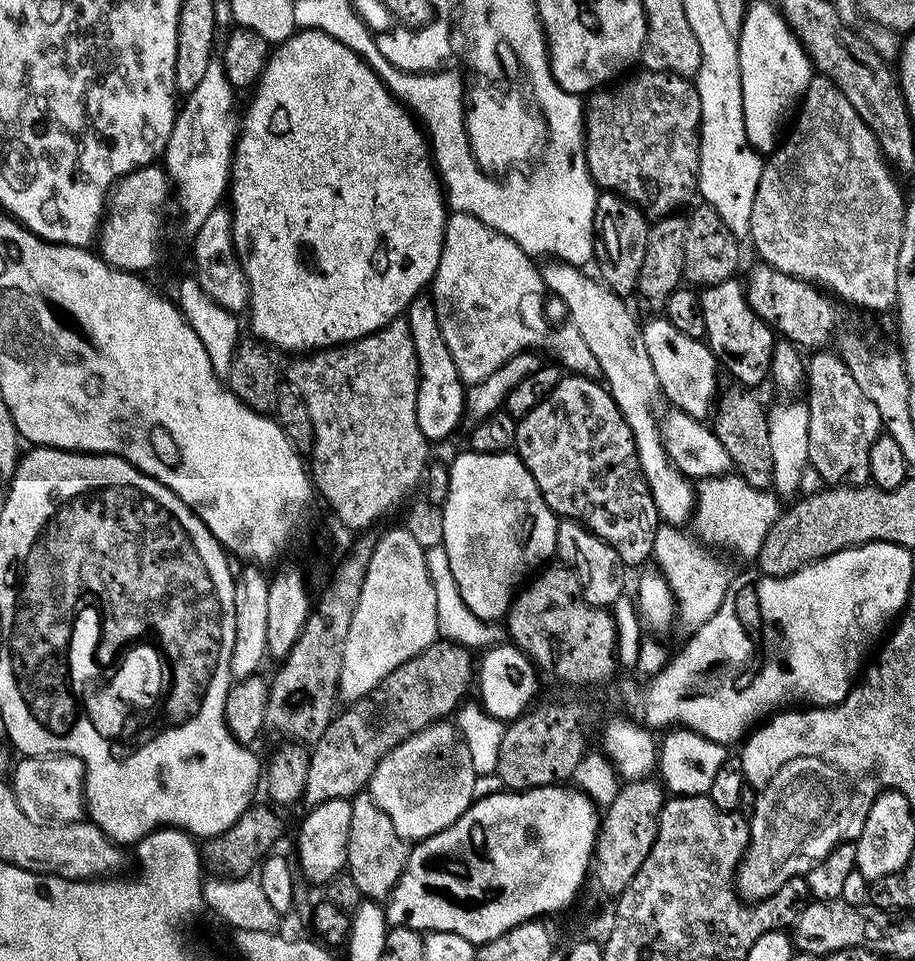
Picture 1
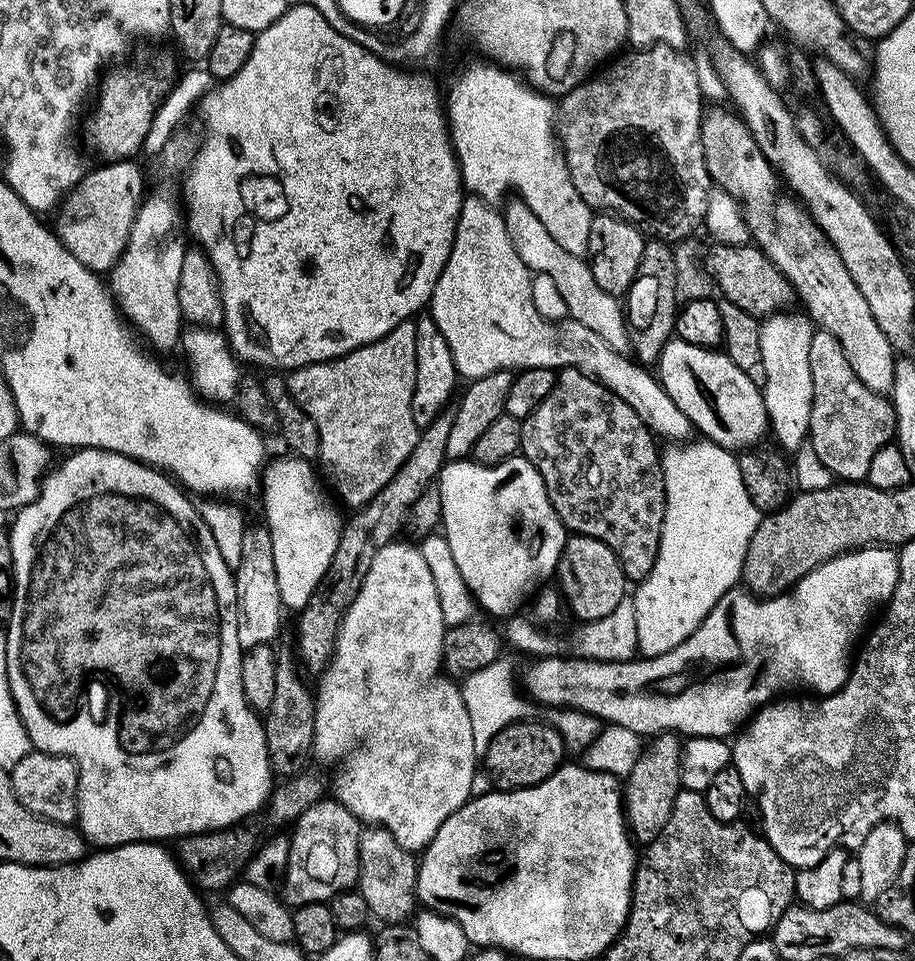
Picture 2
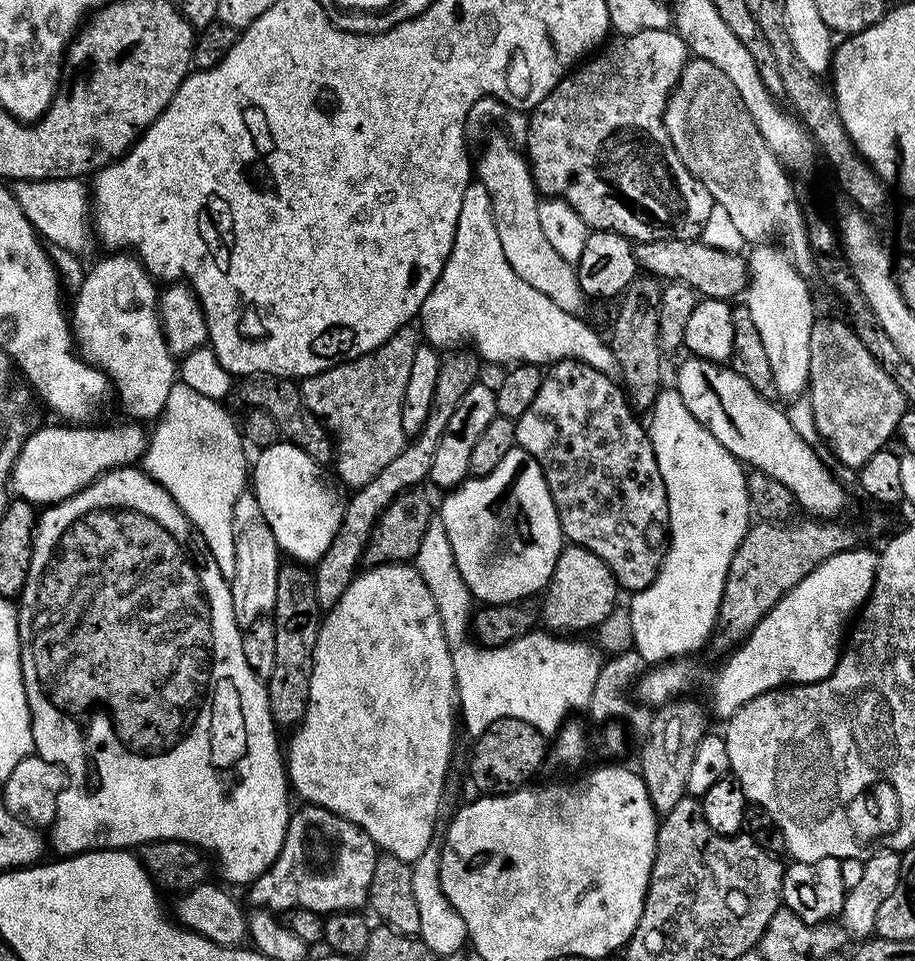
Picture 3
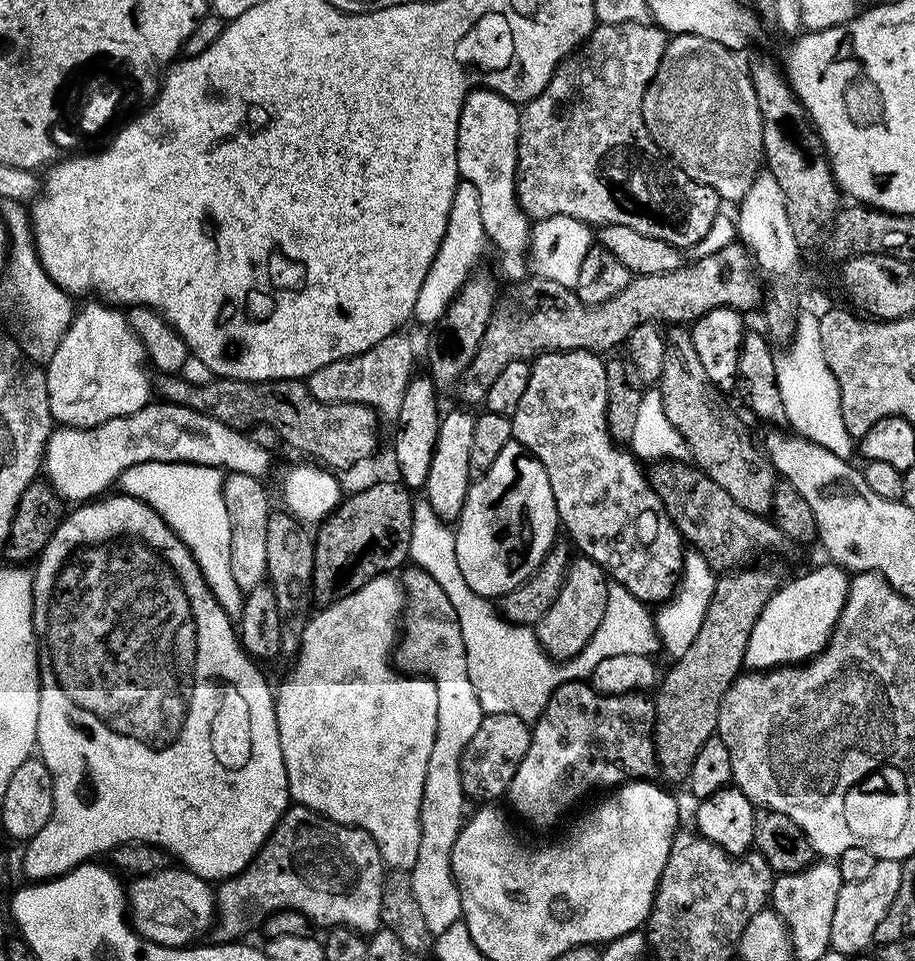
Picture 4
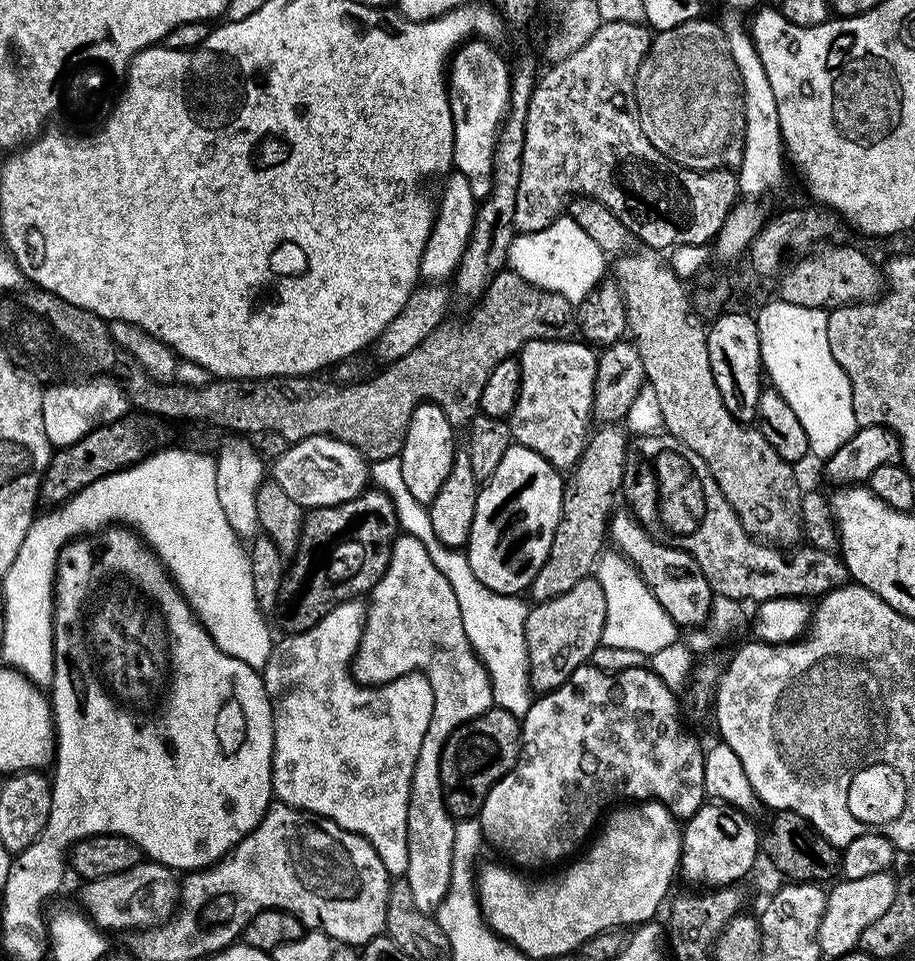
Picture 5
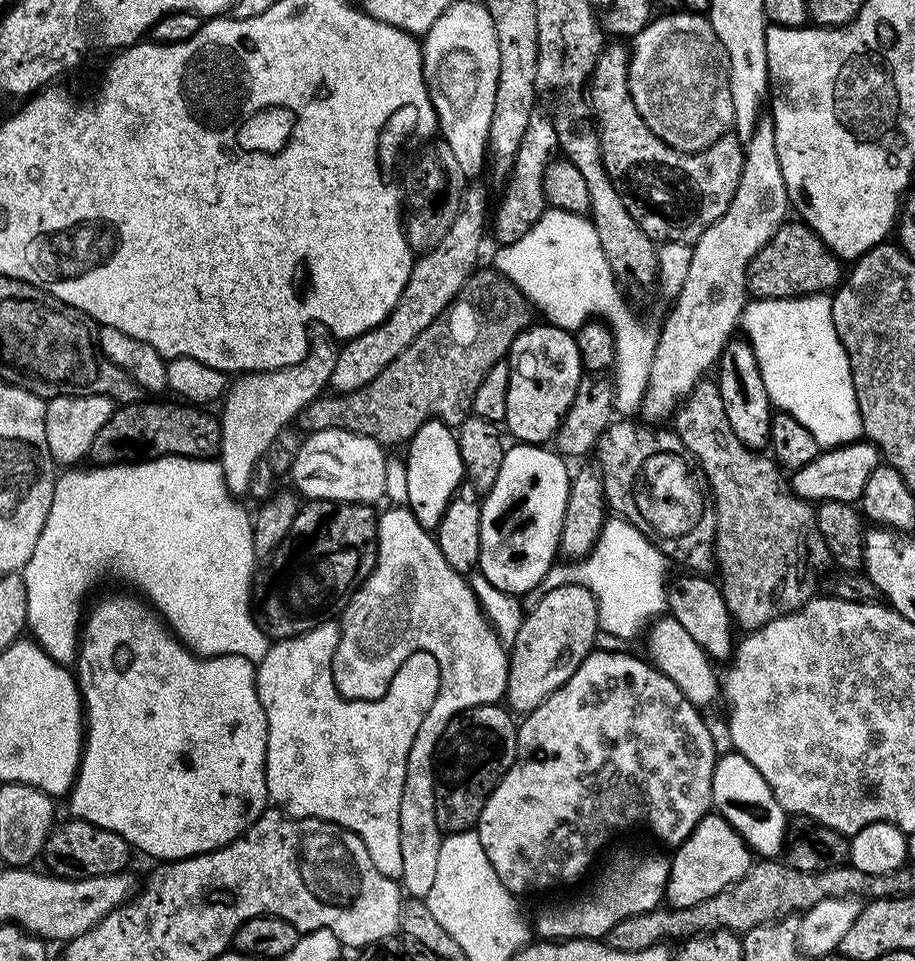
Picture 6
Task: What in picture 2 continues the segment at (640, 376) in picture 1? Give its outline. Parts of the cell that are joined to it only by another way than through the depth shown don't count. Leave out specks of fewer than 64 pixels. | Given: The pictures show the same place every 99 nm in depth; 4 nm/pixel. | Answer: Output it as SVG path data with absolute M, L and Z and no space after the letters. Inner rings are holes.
M509 199L503 205L502 215L506 222L506 234L510 234L510 242L514 242L518 258L522 258L529 272L533 274L541 272L542 275L552 279L557 294L564 299L564 304L568 307L567 315L573 320L582 322L582 326L590 326L590 330L594 330L594 334L598 334L598 338L602 338L602 342L606 342L606 346L610 346L615 352L627 353L628 321L624 318L621 301L606 294L606 290L602 290L602 286L594 282L594 274L587 259L583 256L572 256L570 250L554 242L550 230L546 230L546 226L538 222L538 218L532 213L530 206L526 206L524 200Z

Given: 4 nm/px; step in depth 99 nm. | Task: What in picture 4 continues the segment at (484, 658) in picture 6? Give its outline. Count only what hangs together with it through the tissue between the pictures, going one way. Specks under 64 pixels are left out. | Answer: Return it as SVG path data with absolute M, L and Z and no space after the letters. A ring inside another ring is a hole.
M408 566L402 572L404 610L402 631L394 652L394 664L401 673L426 676L438 690L438 730L434 734L434 748L430 750L430 762L426 765L426 782L422 786L422 810L420 811L420 837L418 859L410 869L414 898L422 910L422 919L433 934L450 930L461 923L460 895L452 873L452 851L460 829L464 826L466 797L460 778L462 750L470 738L474 738L485 716L474 694L474 682L470 682L470 670L466 670L466 646L462 642L462 630L446 598L446 590L426 574L426 570Z

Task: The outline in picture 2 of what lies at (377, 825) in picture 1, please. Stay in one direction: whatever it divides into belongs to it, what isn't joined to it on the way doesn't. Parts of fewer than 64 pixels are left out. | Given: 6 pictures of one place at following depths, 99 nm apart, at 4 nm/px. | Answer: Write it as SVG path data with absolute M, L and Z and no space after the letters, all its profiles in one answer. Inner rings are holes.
M361 827L358 838L360 878L358 891L366 898L366 906L373 917L385 925L402 924L413 919L418 908L416 899L417 853L407 852L385 828Z

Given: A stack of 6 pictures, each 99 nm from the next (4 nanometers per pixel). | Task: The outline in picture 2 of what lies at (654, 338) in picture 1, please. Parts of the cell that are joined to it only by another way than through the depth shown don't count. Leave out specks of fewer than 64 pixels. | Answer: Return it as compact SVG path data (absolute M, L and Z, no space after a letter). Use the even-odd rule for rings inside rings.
M673 338L662 350L659 368L658 379L661 386L666 394L670 394L670 398L674 398L674 406L678 406L678 410L682 410L686 418L690 418L693 429L700 432L701 437L729 450L752 450L763 441L760 439L764 432L766 436L770 425L761 385L750 382L750 378L746 378L746 374L742 374L742 370L738 370L738 366L734 366L734 362L730 362L730 358L723 351L700 348L697 344Z

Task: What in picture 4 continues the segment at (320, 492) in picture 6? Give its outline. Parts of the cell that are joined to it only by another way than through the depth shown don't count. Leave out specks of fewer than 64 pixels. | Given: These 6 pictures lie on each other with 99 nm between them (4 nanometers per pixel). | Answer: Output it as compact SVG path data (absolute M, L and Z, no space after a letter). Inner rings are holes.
M150 402L142 406L142 410L134 410L134 414L126 414L122 418L110 418L110 422L102 422L93 428L57 427L44 448L42 472L43 475L48 475L47 483L61 500L88 502L105 493L108 490L106 488L111 484L113 487L119 481L120 475L130 470L130 466L138 466L146 462L201 464L228 472L264 478L272 468L272 459L274 459L273 453L262 450L262 446L257 446L247 431L226 426L226 422L218 422L218 418L210 418L204 412L190 410L181 404Z

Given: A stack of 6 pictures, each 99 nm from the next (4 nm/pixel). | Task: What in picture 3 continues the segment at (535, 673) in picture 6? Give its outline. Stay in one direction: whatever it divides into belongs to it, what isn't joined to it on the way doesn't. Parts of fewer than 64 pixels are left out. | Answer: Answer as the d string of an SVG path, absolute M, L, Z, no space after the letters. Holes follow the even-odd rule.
M568 544L558 554L554 574L542 593L543 627L553 628L548 630L556 634L578 634L574 632L584 632L587 628L595 630L617 608L616 592L618 585L610 566L606 566L598 554L590 554L590 550L577 544Z

